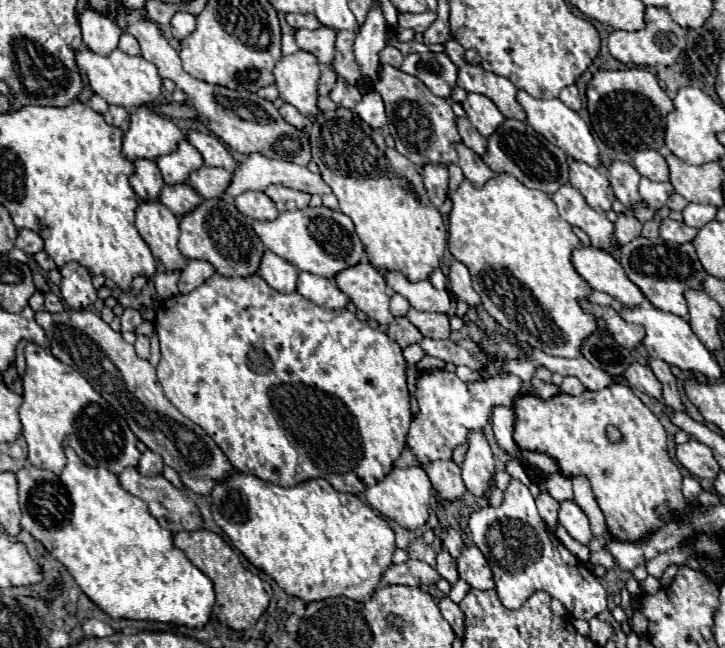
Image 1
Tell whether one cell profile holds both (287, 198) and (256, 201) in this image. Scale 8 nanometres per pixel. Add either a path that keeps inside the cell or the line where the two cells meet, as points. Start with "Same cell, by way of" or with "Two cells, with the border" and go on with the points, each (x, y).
Two cells, with the border (264, 191), (264, 194), (270, 197), (270, 200), (274, 202), (276, 208), (281, 213)

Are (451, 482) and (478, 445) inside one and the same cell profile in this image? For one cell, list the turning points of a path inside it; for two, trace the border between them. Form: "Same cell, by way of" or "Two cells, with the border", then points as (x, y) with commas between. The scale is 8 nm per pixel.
Two cells, with the border (461, 467), (461, 477), (464, 481), (465, 487), (467, 488), (467, 491)

